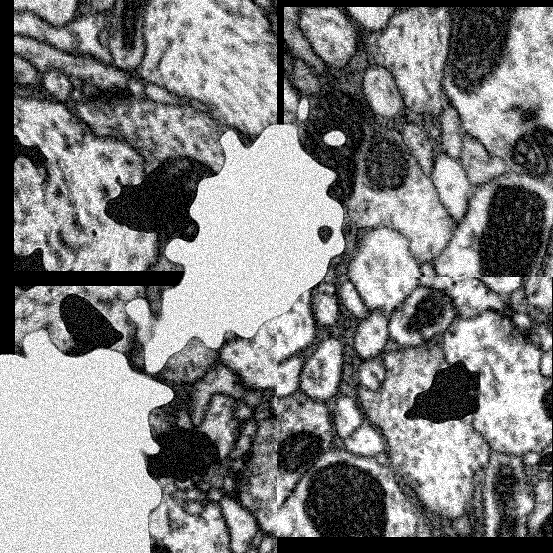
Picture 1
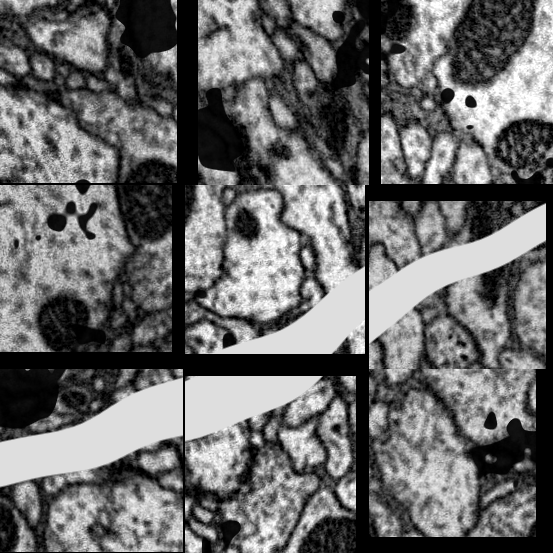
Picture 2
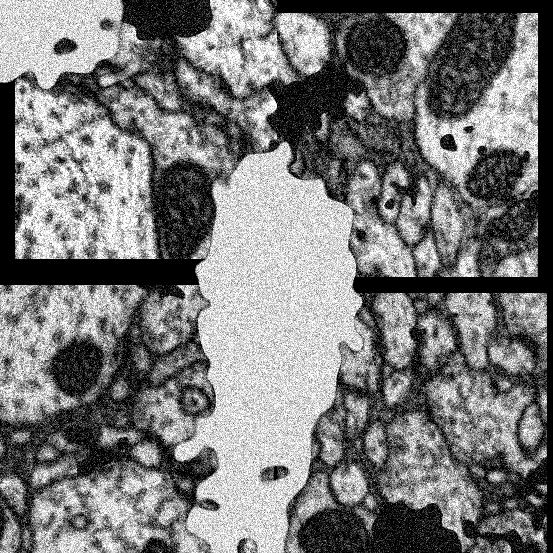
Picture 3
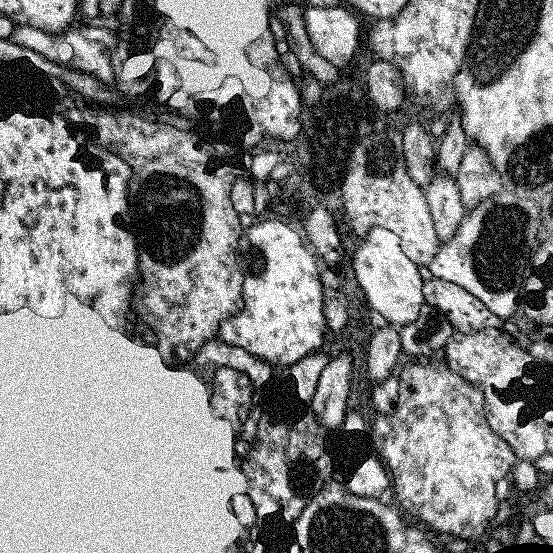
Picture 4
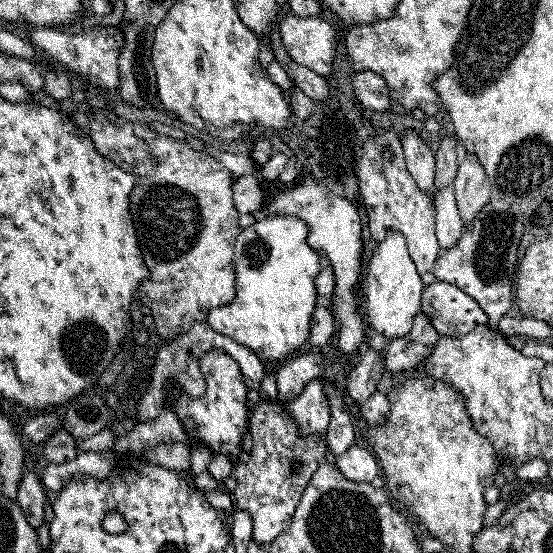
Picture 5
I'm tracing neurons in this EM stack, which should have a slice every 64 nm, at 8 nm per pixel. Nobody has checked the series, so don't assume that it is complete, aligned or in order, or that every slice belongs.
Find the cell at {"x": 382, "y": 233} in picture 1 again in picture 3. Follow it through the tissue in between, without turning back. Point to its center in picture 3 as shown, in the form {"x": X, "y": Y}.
{"x": 394, "y": 311}

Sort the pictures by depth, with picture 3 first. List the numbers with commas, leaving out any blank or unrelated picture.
3, 2, 5, 4, 1

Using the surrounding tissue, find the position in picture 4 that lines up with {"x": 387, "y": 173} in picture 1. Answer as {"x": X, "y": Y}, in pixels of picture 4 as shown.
{"x": 380, "y": 168}

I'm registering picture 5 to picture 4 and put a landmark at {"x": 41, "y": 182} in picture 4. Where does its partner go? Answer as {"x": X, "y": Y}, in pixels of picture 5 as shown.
{"x": 45, "y": 192}

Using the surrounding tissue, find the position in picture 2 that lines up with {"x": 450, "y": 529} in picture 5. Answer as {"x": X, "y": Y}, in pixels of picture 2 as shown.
{"x": 440, "y": 526}

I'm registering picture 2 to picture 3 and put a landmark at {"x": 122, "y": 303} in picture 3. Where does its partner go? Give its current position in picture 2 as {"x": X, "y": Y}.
{"x": 108, "y": 260}

